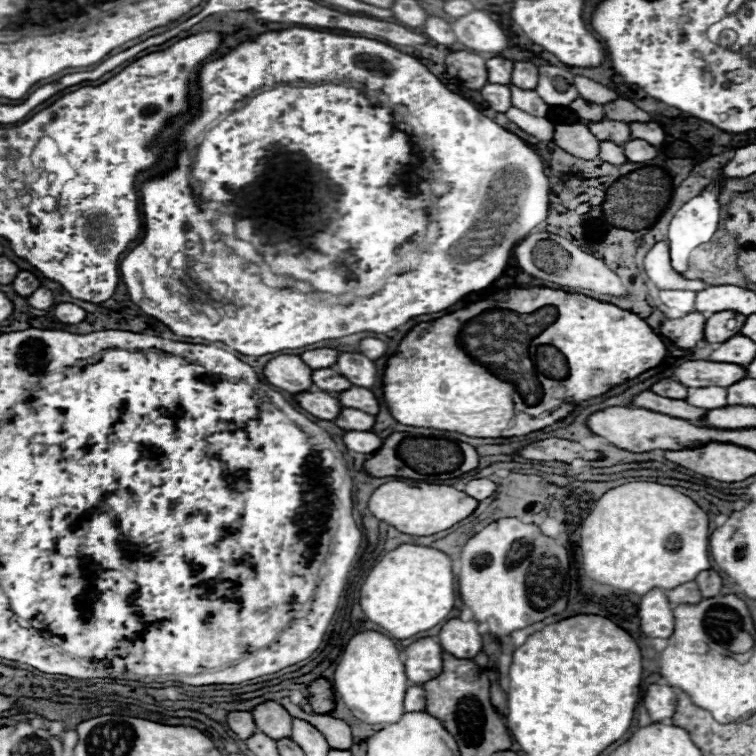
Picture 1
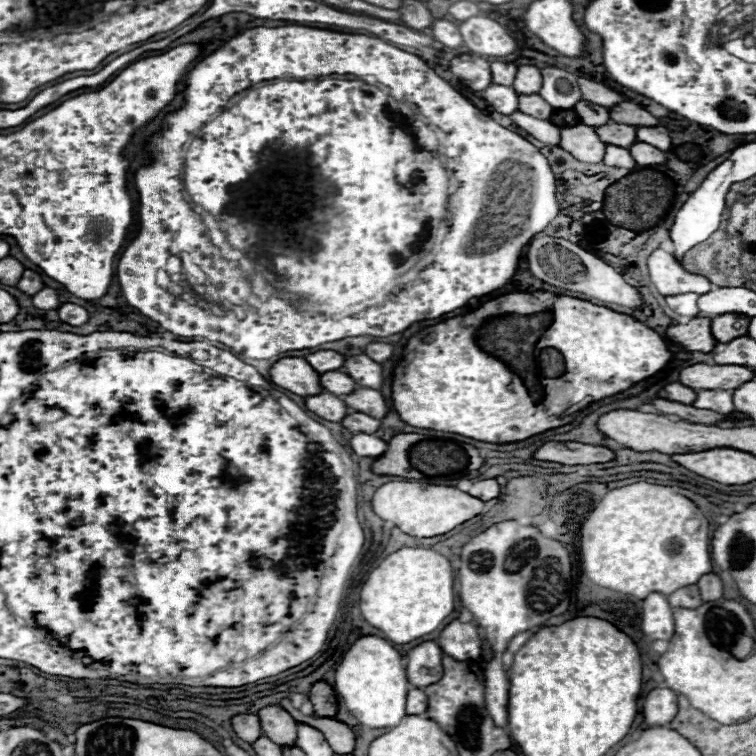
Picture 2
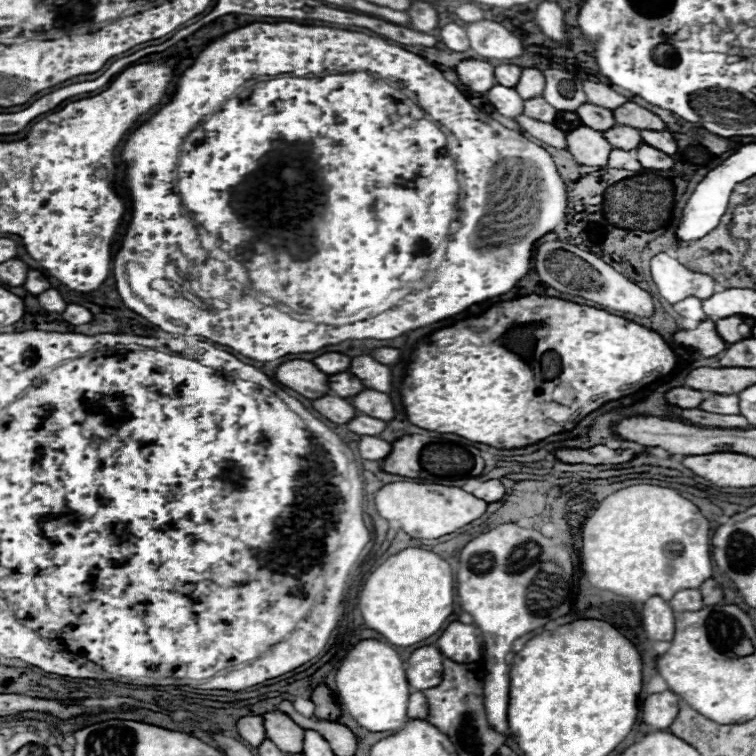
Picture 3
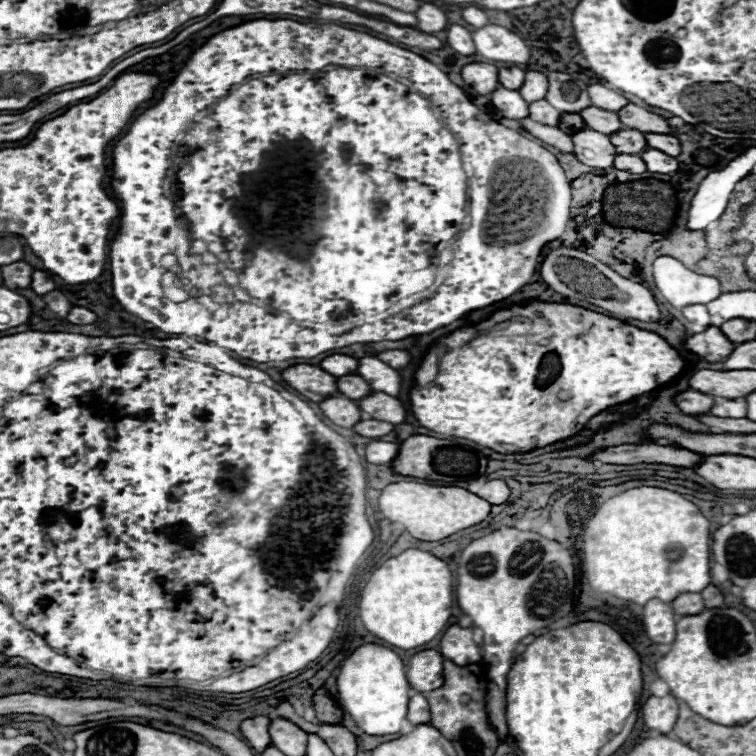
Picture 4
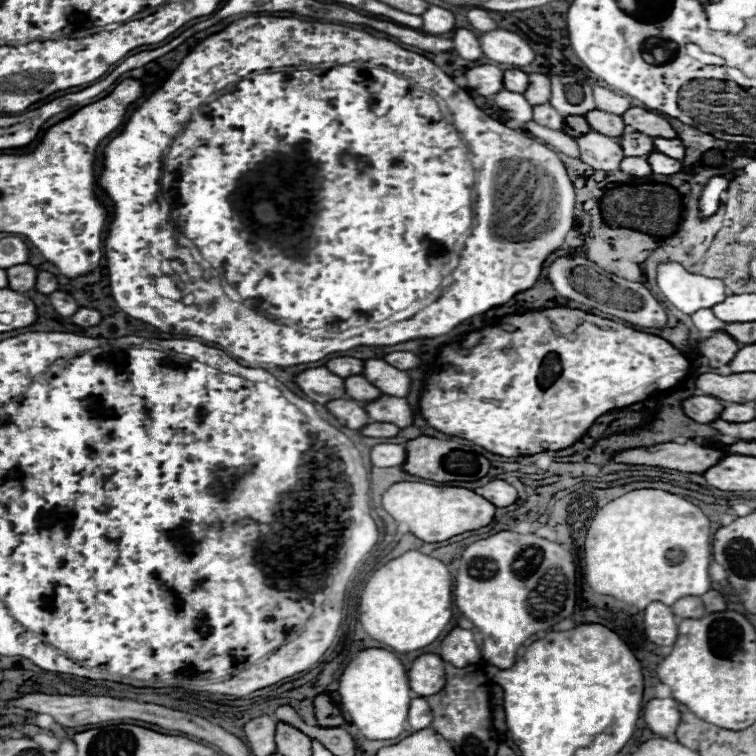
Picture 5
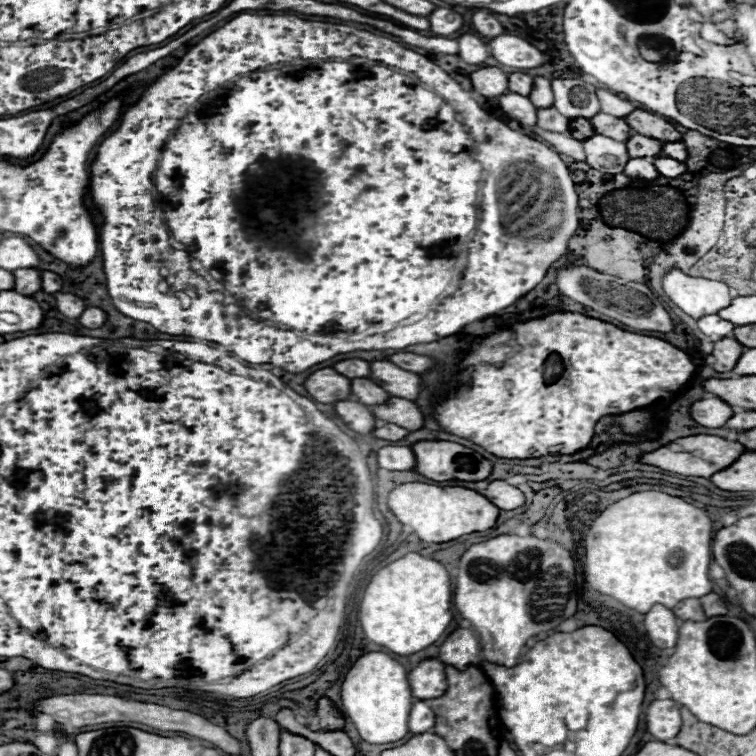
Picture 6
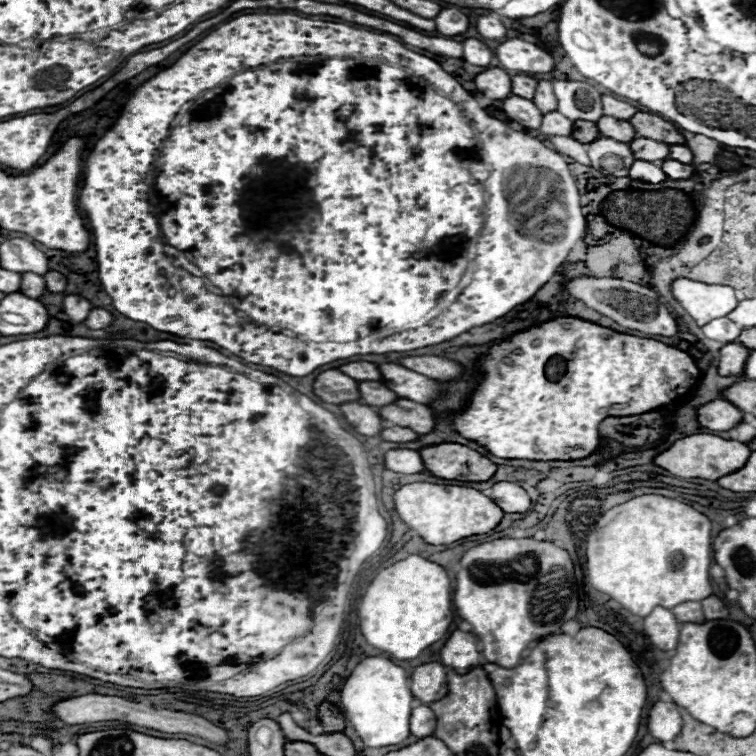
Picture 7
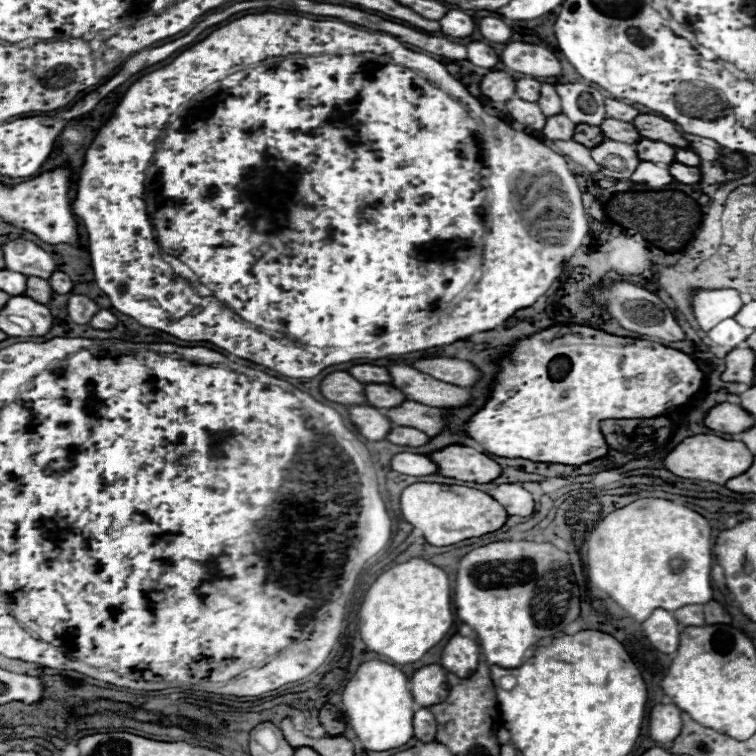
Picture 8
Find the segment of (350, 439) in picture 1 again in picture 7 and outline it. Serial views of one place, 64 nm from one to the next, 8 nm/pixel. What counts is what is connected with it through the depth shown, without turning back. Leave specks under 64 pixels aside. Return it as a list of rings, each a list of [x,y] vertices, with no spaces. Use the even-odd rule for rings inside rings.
[[[390,450],[386,452],[386,468],[400,474],[420,474],[426,470],[422,458],[414,450]]]

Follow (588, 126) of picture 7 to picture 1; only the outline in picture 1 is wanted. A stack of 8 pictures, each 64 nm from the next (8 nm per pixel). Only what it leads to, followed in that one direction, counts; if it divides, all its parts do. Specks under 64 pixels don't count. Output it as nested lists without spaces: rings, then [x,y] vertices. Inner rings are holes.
[[[554,106],[554,108],[550,108],[550,112],[548,112],[546,118],[548,118],[552,124],[560,124],[560,122],[576,124],[576,122],[580,122],[578,116],[576,116],[576,112],[572,112],[570,108],[564,108],[564,106]]]

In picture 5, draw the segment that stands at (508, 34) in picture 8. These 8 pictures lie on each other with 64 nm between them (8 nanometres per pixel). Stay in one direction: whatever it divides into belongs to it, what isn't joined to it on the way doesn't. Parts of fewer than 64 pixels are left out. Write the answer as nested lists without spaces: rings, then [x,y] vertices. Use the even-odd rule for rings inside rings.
[[[472,8],[470,12],[468,12],[468,22],[476,28],[476,30],[480,30],[480,32],[490,32],[490,30],[496,30],[498,28],[498,24],[490,18],[490,14],[486,12],[486,10],[482,10],[482,8]]]

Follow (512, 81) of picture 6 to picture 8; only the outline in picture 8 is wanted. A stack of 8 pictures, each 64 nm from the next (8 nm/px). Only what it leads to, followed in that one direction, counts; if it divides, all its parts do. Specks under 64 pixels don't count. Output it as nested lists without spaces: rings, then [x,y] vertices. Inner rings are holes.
[[[520,78],[516,80],[516,96],[528,102],[538,102],[540,94],[540,82],[532,80],[532,78]]]

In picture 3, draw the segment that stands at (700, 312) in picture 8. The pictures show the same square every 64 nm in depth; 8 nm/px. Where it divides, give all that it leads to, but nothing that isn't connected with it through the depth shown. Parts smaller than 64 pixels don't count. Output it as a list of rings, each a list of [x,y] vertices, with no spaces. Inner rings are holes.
[[[656,254],[650,262],[652,280],[664,300],[676,304],[688,296],[706,300],[716,292],[716,282],[700,272],[688,270],[670,254]]]

